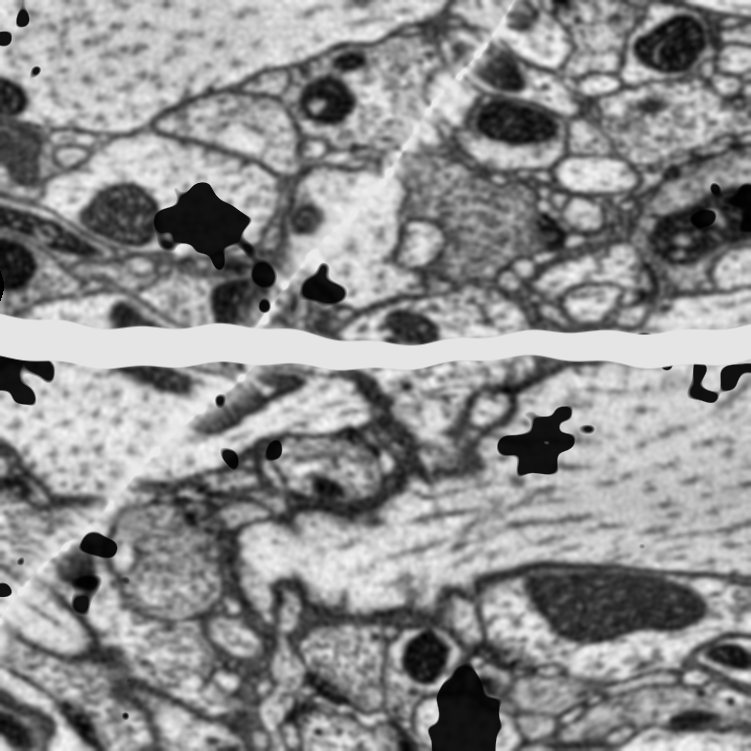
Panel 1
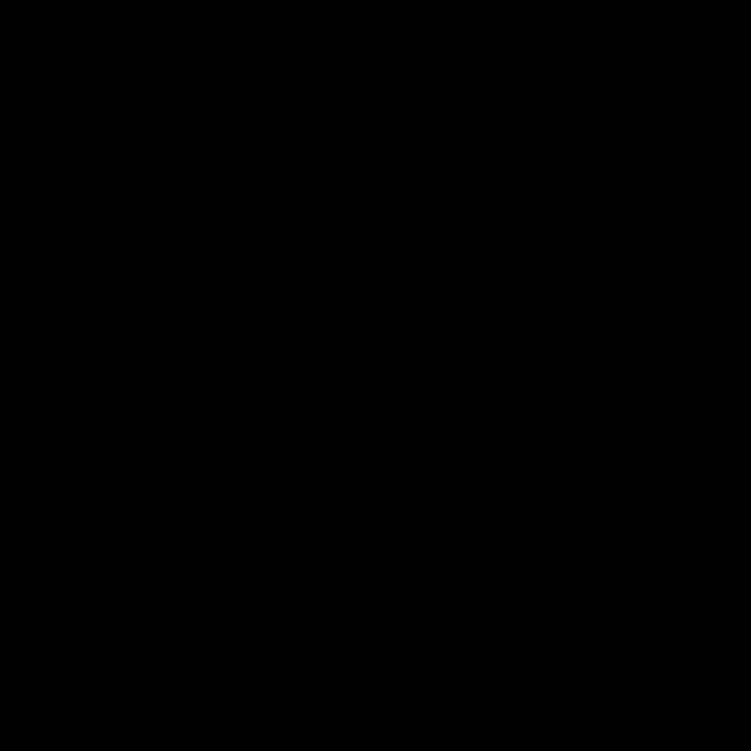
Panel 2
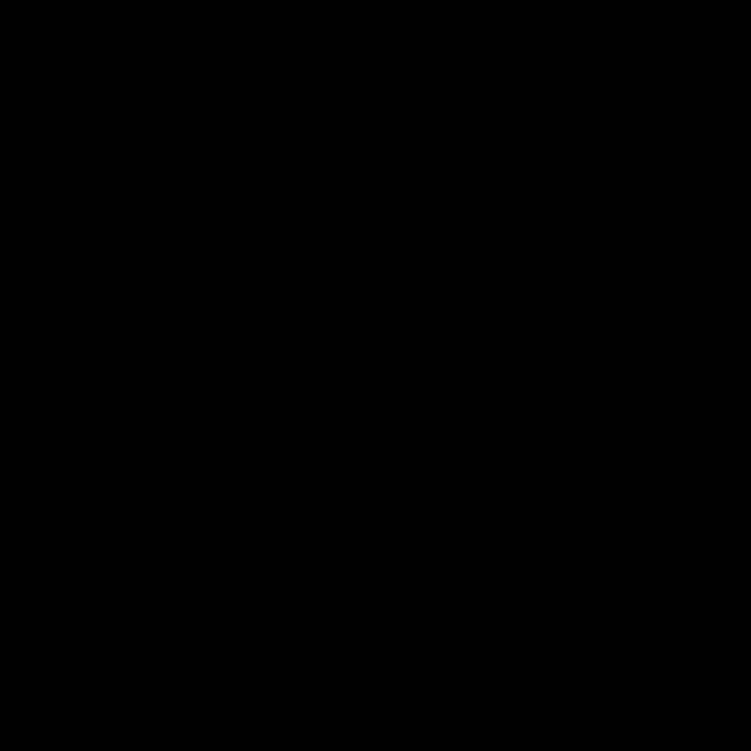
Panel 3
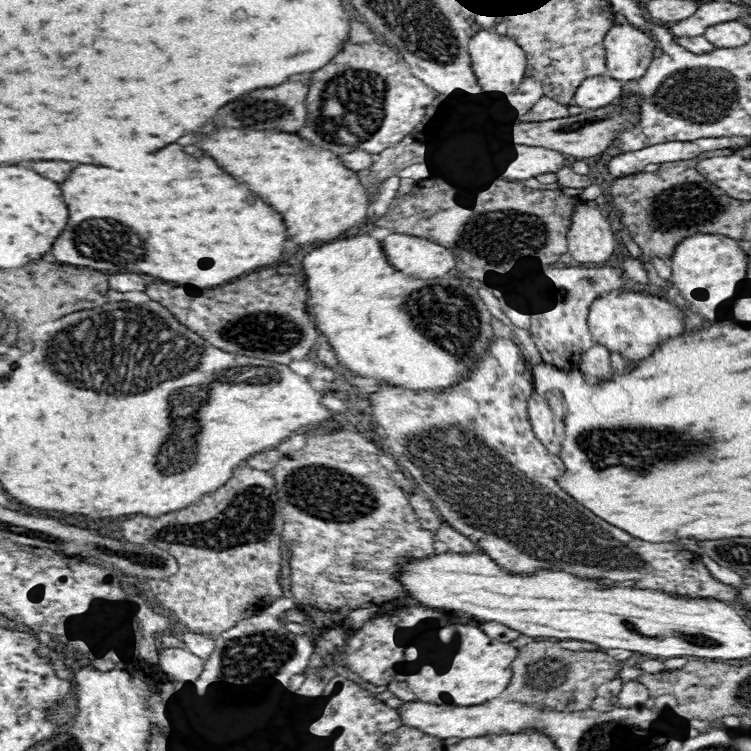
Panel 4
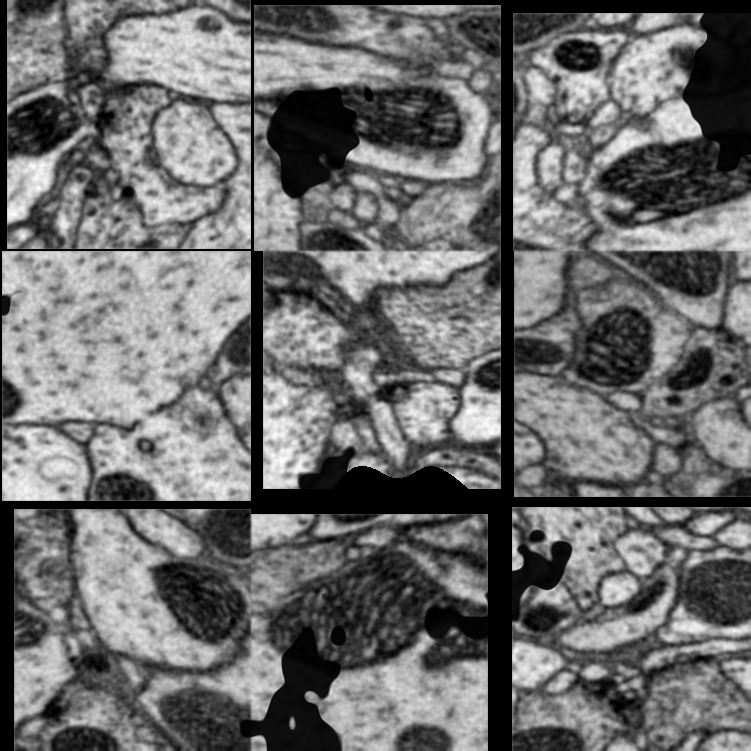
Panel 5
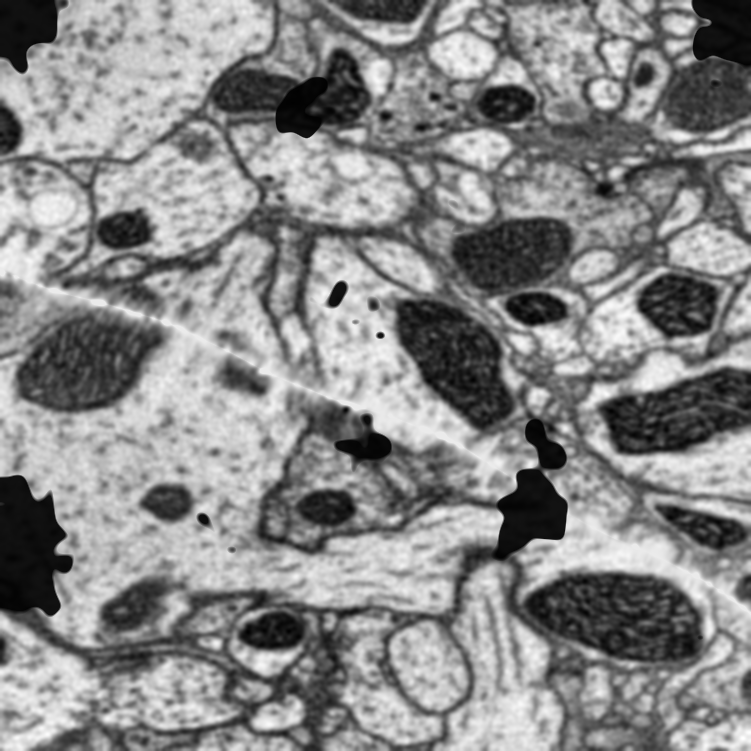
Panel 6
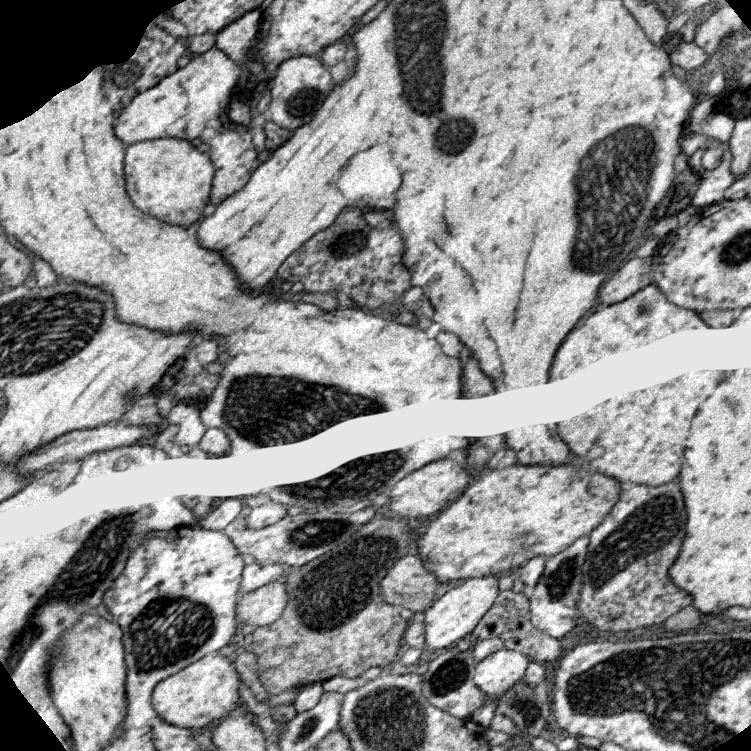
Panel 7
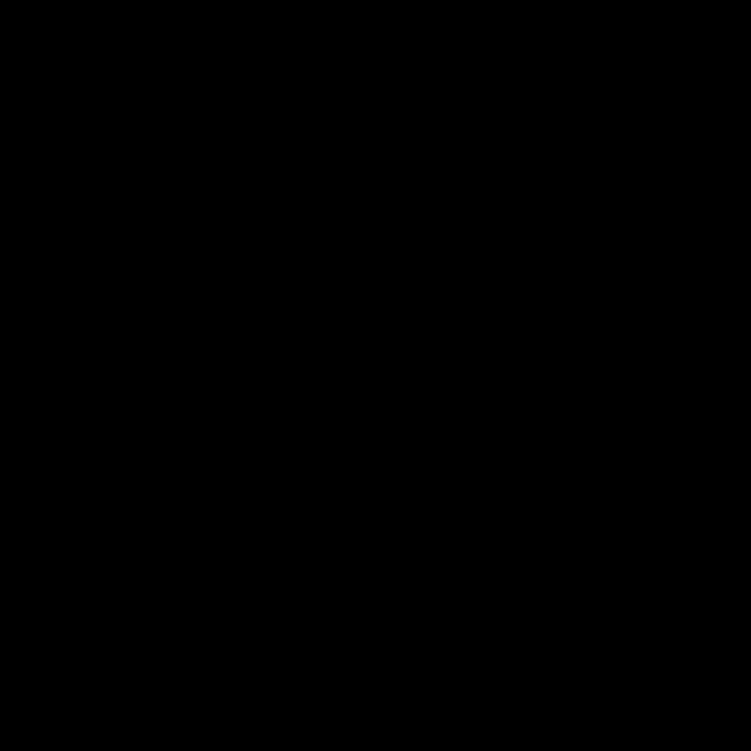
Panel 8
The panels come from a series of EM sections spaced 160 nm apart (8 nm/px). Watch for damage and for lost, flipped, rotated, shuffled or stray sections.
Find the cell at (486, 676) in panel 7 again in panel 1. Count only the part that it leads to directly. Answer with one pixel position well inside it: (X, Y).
(533, 34)

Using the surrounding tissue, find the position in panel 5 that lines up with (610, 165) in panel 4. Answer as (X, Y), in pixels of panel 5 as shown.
(634, 666)

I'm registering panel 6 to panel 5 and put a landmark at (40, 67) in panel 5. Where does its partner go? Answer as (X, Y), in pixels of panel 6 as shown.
(267, 595)

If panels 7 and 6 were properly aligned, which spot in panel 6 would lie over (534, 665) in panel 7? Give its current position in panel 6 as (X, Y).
(419, 47)

